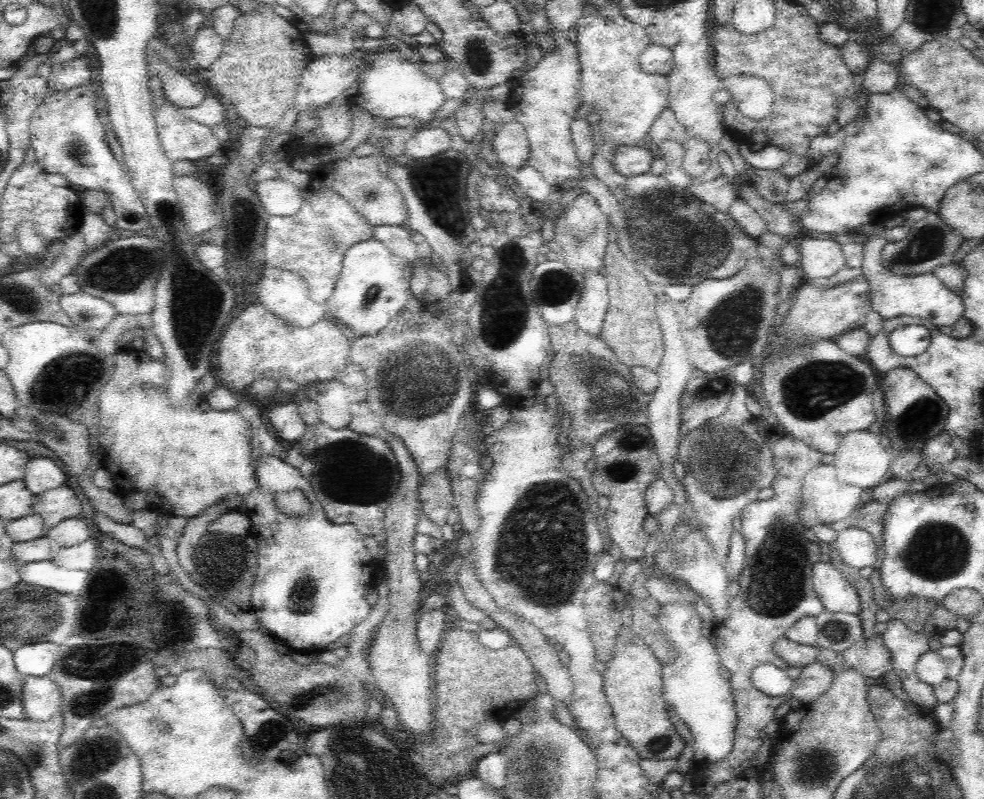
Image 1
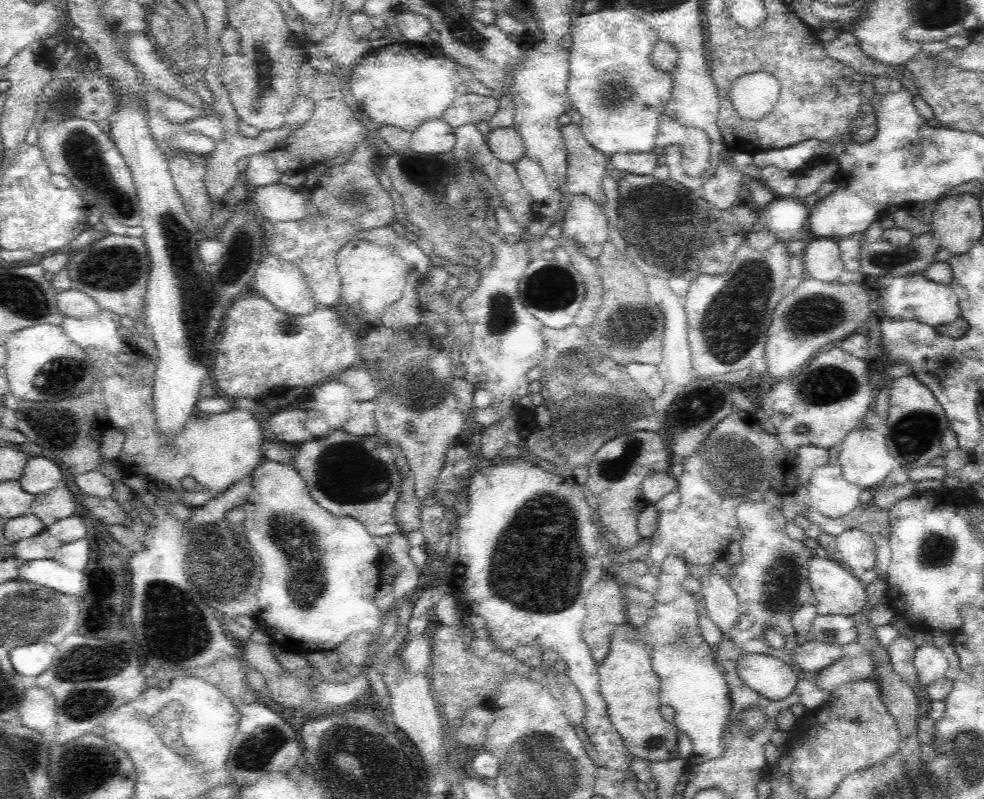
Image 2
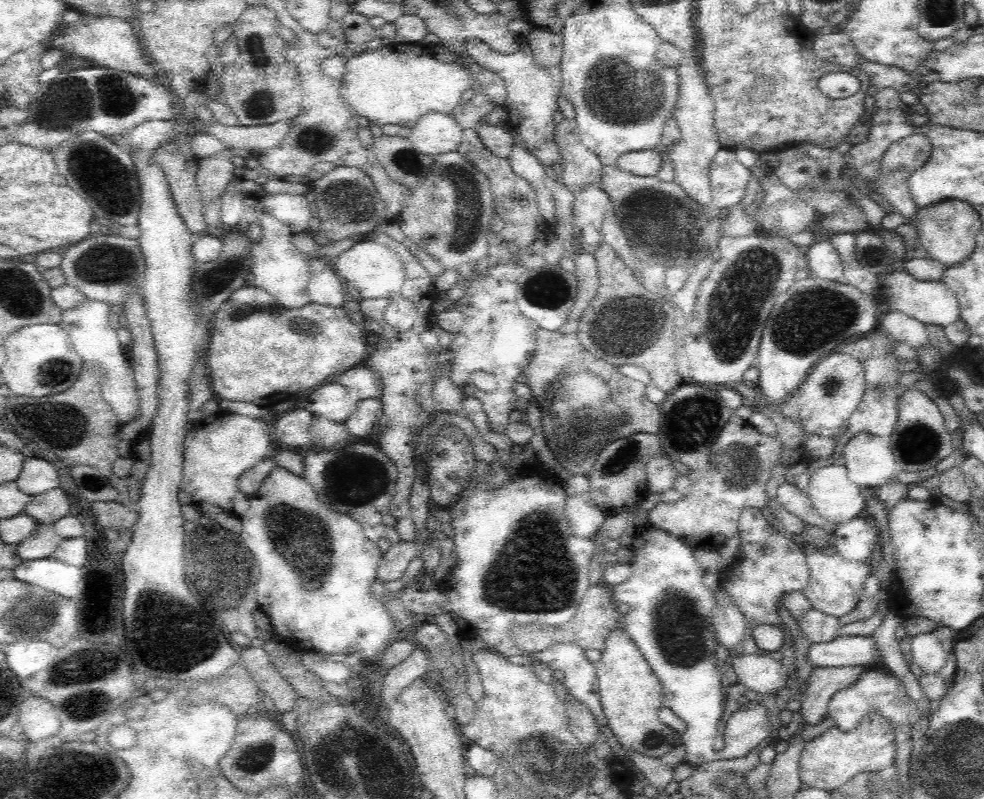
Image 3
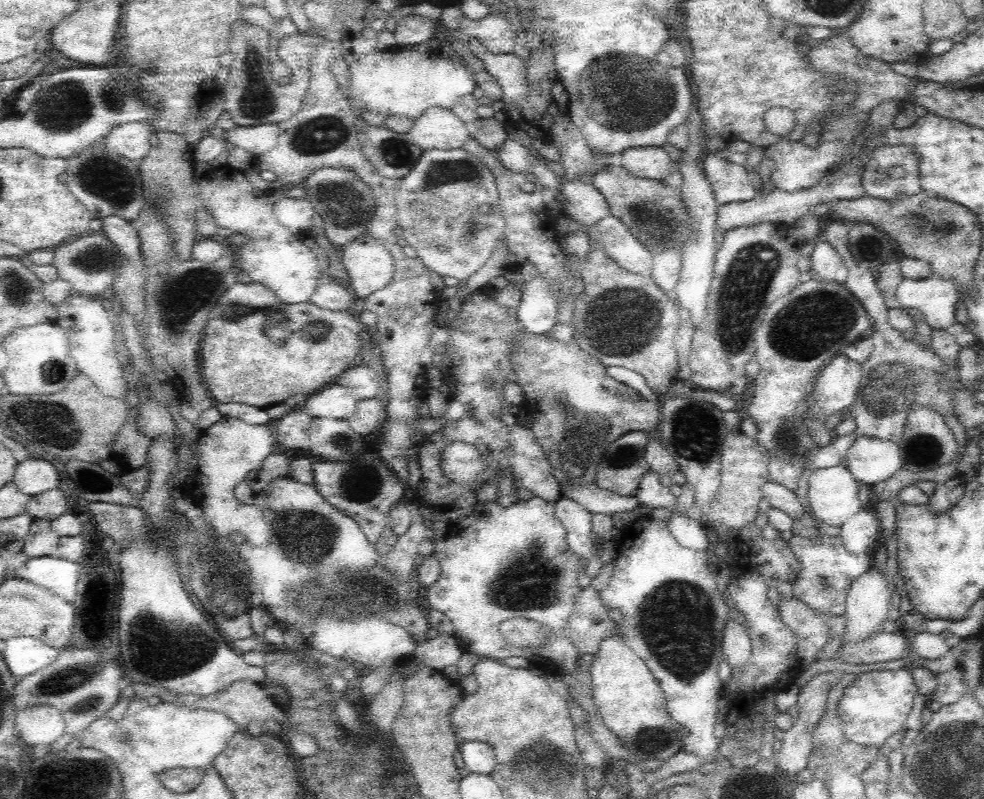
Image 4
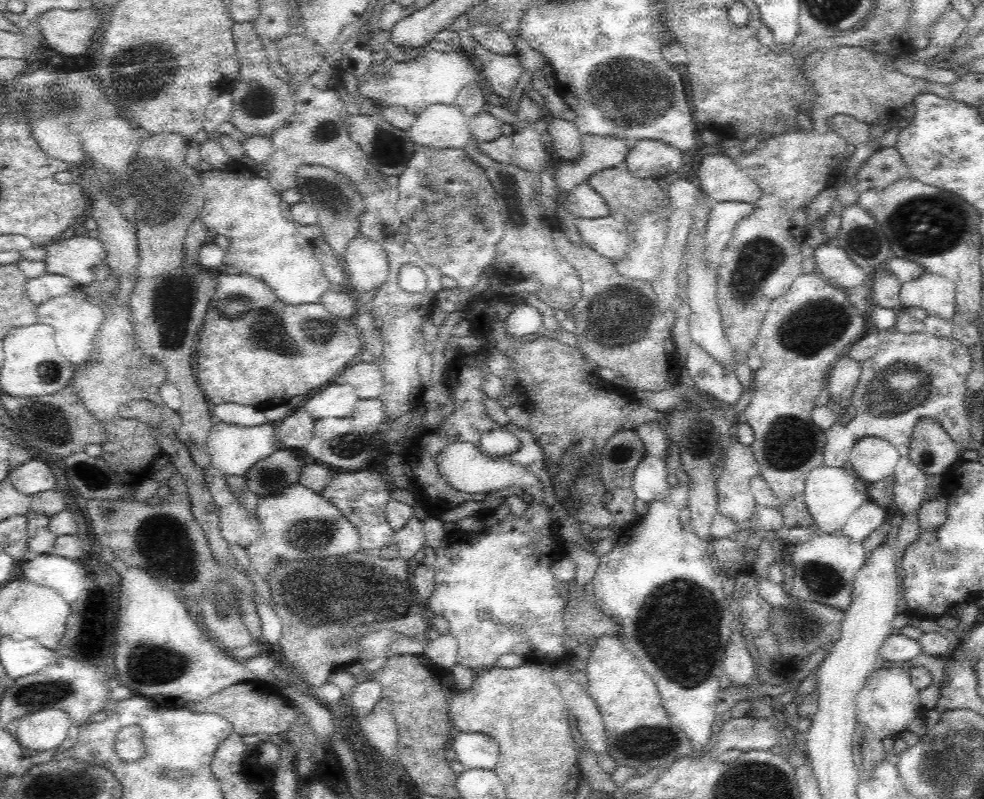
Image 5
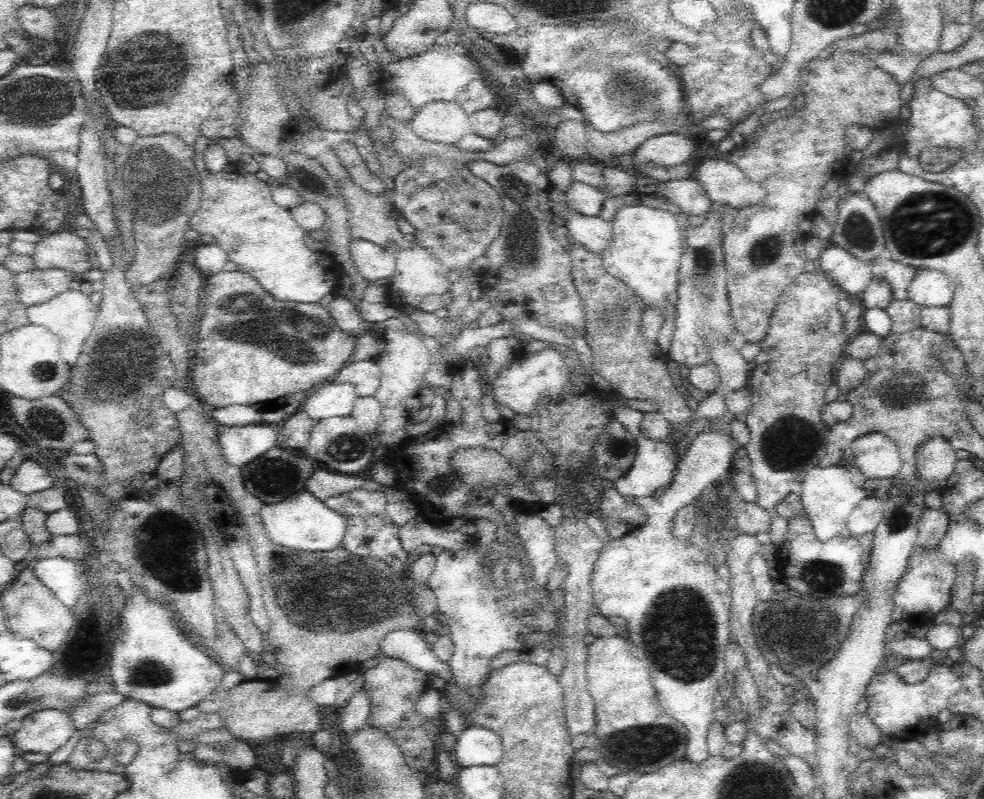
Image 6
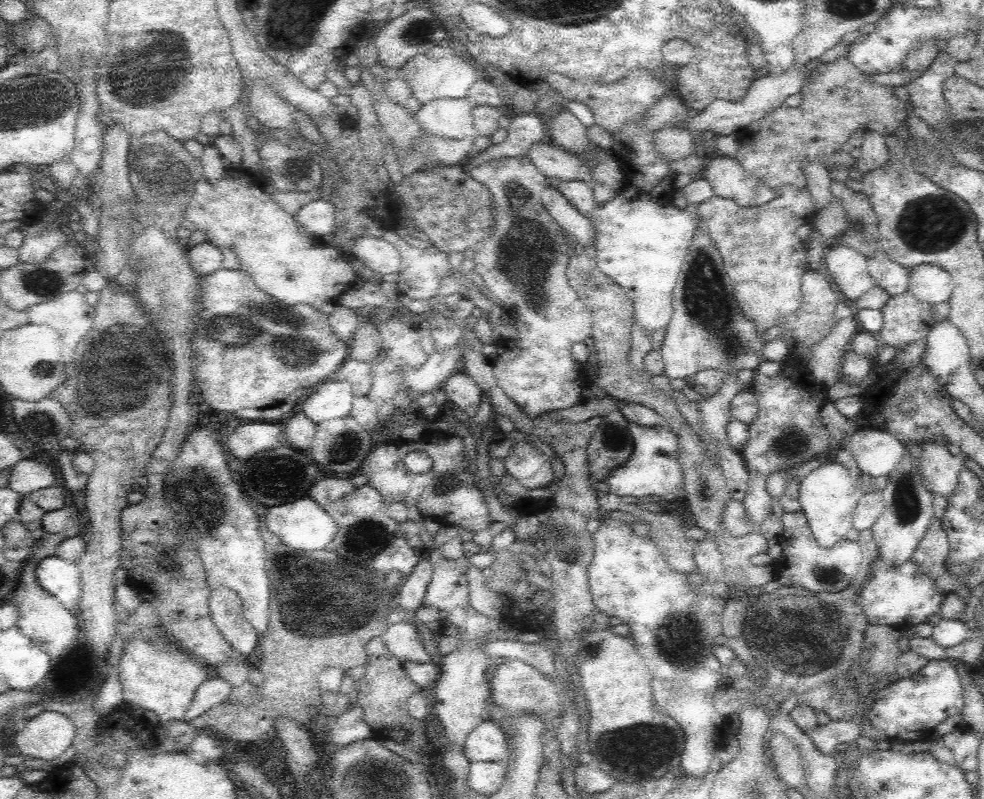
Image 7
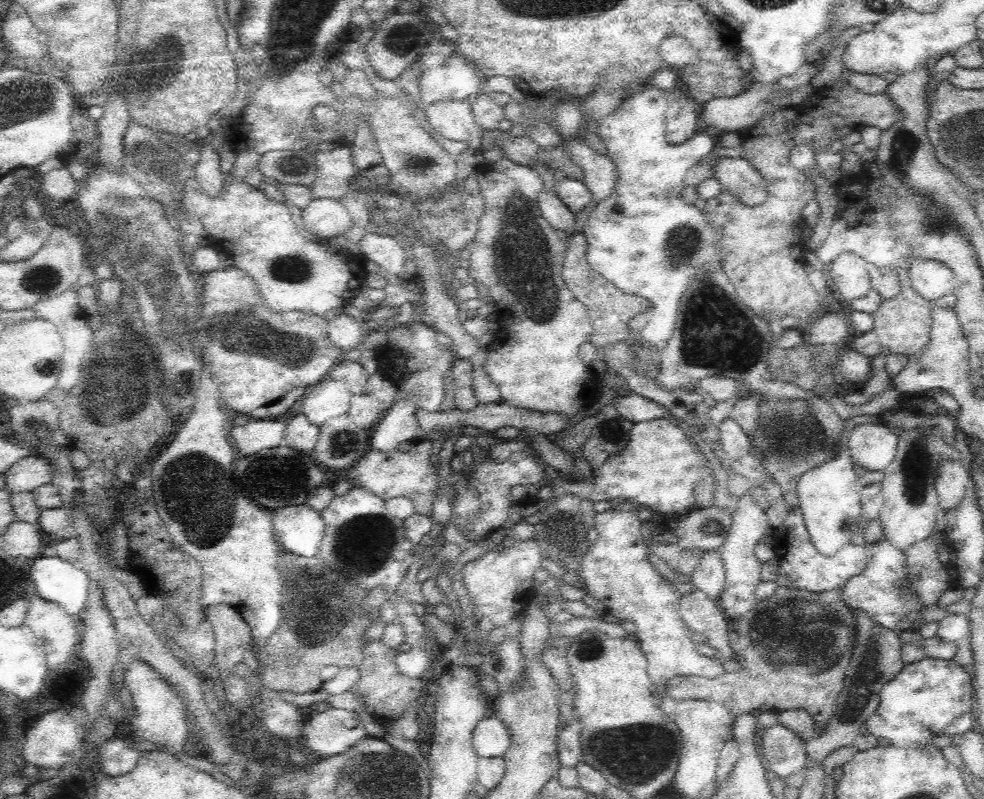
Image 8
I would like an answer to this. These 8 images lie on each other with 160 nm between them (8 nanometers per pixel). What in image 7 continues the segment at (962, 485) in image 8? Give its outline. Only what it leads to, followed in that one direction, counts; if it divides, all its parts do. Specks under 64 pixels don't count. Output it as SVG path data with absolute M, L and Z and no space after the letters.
M911 441L906 447L918 459L927 489L948 498L956 490L967 457L962 452L952 455L942 442Z

